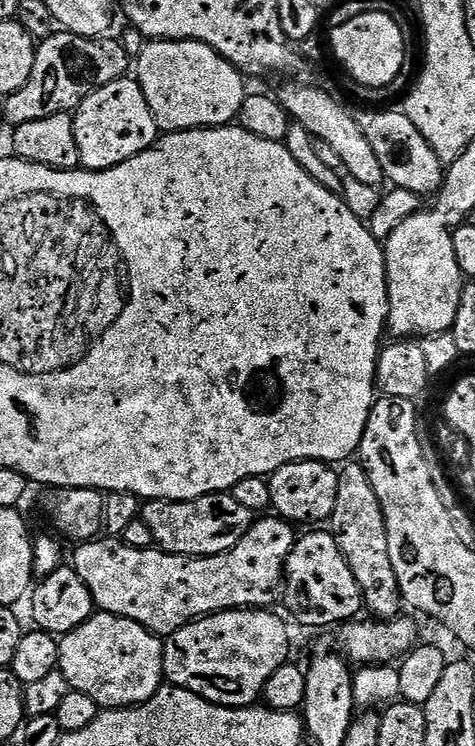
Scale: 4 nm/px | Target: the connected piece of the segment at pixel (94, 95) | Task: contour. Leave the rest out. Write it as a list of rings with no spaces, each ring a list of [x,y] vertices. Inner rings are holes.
[[[139,79],[115,80],[93,92],[81,102],[72,116],[74,142],[80,155],[79,167],[89,172],[110,170],[138,154],[147,152],[161,135],[154,114],[142,94]]]

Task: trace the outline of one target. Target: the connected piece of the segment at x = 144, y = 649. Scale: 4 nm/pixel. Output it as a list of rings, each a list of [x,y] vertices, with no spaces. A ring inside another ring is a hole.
[[[97,611],[89,620],[82,622],[82,626],[59,637],[58,643],[60,646],[58,671],[66,678],[69,689],[94,698],[94,702],[101,709],[135,708],[151,700],[165,683],[164,640],[130,618]]]

